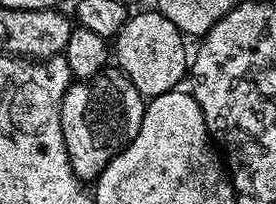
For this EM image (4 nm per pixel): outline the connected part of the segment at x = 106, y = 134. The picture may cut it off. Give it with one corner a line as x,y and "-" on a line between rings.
101,70
88,79
77,79
69,84
62,98
62,138
70,158
70,166
77,180
95,181
121,150
138,134
146,107
145,97
119,70

